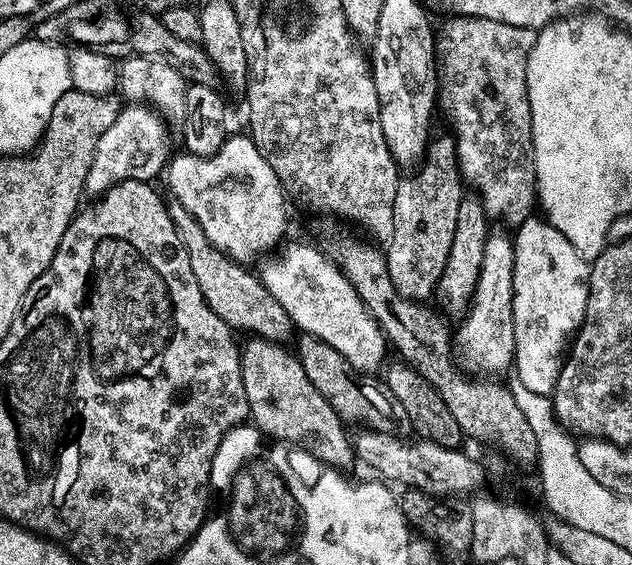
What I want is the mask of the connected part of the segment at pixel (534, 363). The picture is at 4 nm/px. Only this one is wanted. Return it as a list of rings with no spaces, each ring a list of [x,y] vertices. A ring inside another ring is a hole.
[[[533,215],[528,220],[523,221],[515,230],[514,240],[516,243],[516,254],[514,255],[514,339],[516,340],[516,356],[514,358],[514,373],[522,379],[526,387],[531,391],[536,391],[539,395],[550,395],[556,389],[558,383],[558,375],[564,366],[566,350],[570,345],[570,335],[575,334],[580,324],[584,322],[584,312],[586,311],[586,299],[588,298],[588,270],[589,262],[582,259],[582,255],[578,255],[578,251],[574,251],[574,247],[570,247],[570,239],[566,239],[566,235],[562,235],[549,225],[547,220],[541,219],[539,216]]]

